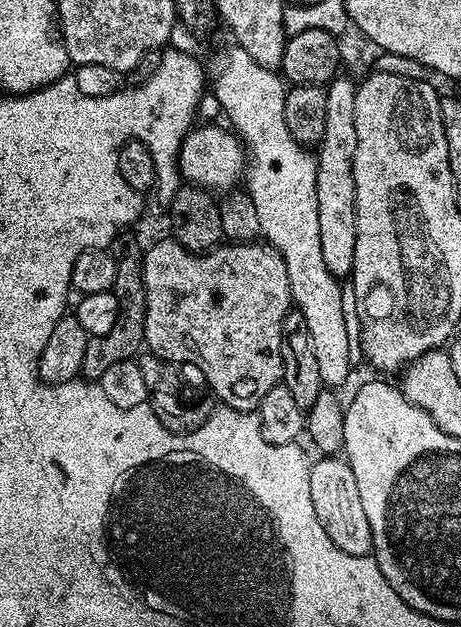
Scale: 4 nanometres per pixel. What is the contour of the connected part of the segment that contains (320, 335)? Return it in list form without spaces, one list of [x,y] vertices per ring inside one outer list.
[[[231,46],[216,56],[216,69],[210,72],[210,92],[221,104],[223,119],[228,119],[231,131],[240,138],[246,153],[246,191],[252,197],[254,210],[258,210],[260,236],[280,251],[290,278],[292,303],[295,311],[306,318],[306,330],[310,334],[310,346],[314,350],[314,362],[318,362],[318,374],[322,374],[325,386],[344,384],[348,371],[354,368],[350,358],[350,343],[346,336],[345,315],[342,314],[341,281],[326,270],[322,258],[322,238],[318,234],[318,194],[316,193],[316,157],[305,145],[290,134],[284,117],[285,81],[279,71],[258,66],[246,50]]]

